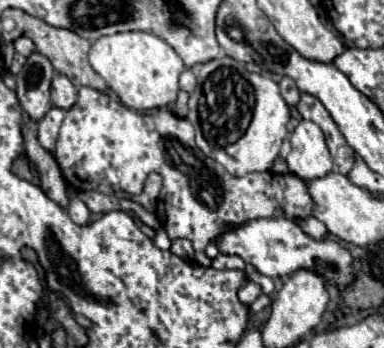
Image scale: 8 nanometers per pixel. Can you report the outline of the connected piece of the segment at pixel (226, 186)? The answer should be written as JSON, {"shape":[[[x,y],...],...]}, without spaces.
{"shape":[[[81,87],[81,89],[79,89],[79,99],[77,99],[77,103],[65,113],[65,121],[63,121],[63,125],[61,125],[59,139],[57,139],[55,159],[57,159],[59,167],[61,167],[61,171],[63,171],[65,179],[67,179],[67,183],[73,185],[77,191],[81,191],[81,189],[83,189],[83,191],[99,191],[99,193],[105,193],[105,195],[113,195],[113,193],[117,193],[117,191],[123,191],[123,181],[145,181],[147,175],[149,175],[151,171],[161,173],[161,177],[163,177],[163,187],[161,187],[159,200],[163,201],[163,209],[165,209],[167,221],[164,223],[166,218],[163,218],[163,215],[159,216],[157,212],[155,212],[155,215],[161,223],[161,226],[163,228],[165,227],[169,239],[179,239],[179,237],[183,237],[183,239],[189,239],[189,241],[193,243],[193,259],[196,263],[204,267],[210,267],[212,263],[212,260],[205,254],[205,247],[209,245],[209,241],[215,241],[215,239],[217,239],[223,231],[227,231],[229,227],[239,227],[239,225],[243,225],[243,223],[249,223],[249,221],[261,219],[261,217],[267,217],[267,219],[273,219],[273,217],[287,217],[287,219],[291,219],[291,221],[295,221],[295,223],[301,223],[305,217],[309,217],[309,215],[313,213],[313,199],[311,199],[311,195],[309,195],[309,191],[307,191],[307,185],[305,185],[305,181],[303,181],[301,177],[297,177],[297,175],[293,175],[293,173],[277,175],[277,173],[271,173],[271,171],[265,171],[265,173],[249,173],[249,175],[245,175],[245,177],[233,177],[233,175],[229,175],[217,161],[213,161],[211,157],[205,157],[205,153],[195,145],[193,125],[189,123],[189,119],[177,117],[177,115],[171,113],[169,109],[159,109],[159,111],[155,111],[155,113],[137,113],[137,111],[125,107],[123,103],[111,99],[107,93],[97,91],[97,89],[93,89],[93,87]]]}

